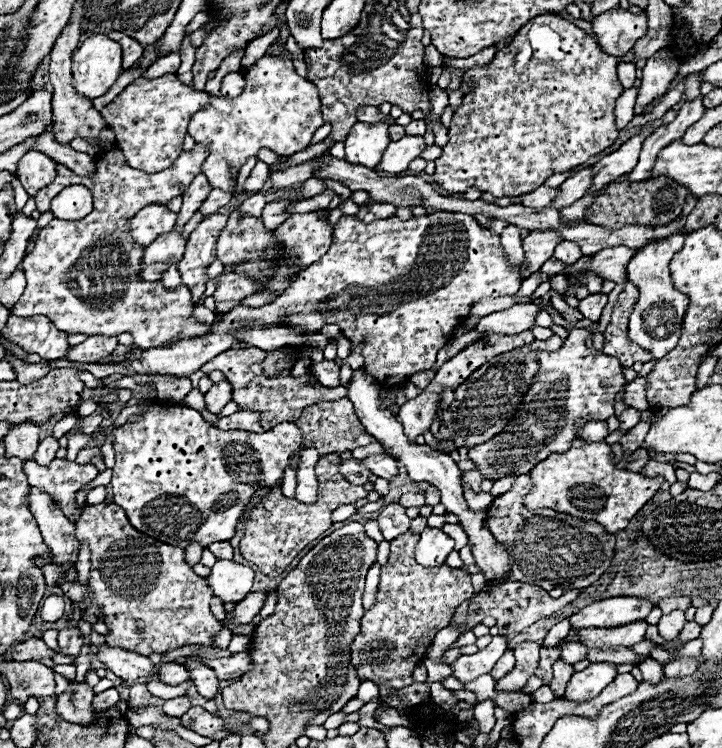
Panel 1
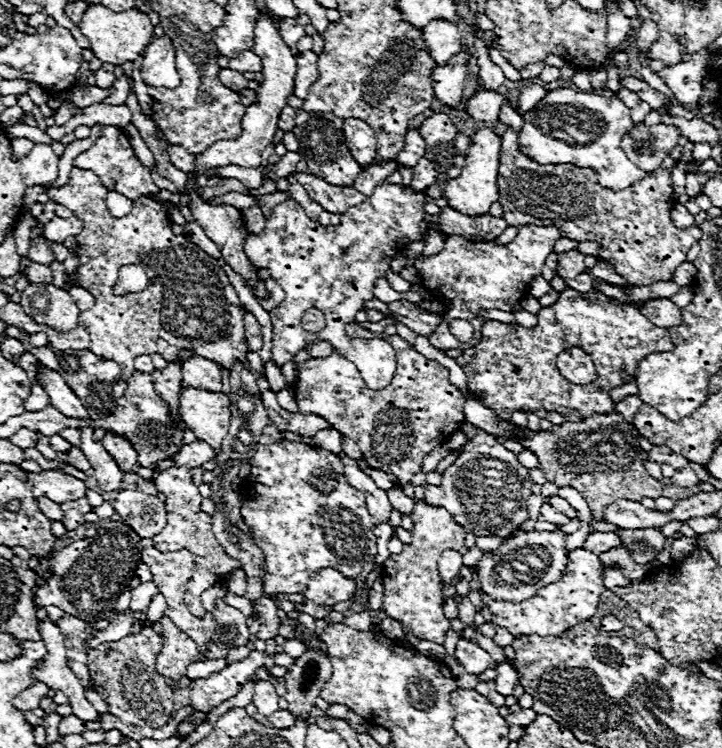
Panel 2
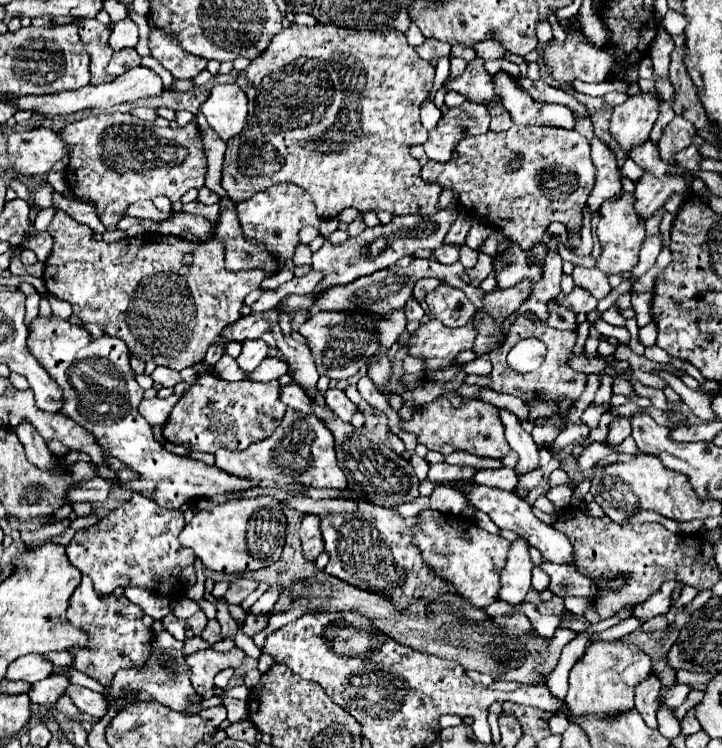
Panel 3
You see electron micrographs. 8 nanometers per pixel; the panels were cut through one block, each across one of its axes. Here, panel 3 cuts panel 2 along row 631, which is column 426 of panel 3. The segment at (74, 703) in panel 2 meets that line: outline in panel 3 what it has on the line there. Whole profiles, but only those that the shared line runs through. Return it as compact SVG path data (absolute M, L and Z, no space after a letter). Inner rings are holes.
M428 38L428 40L426 40L422 46L418 46L416 50L420 52L420 58L424 58L424 60L438 60L438 58L450 54L450 44L448 44L448 42L442 42L442 40Z

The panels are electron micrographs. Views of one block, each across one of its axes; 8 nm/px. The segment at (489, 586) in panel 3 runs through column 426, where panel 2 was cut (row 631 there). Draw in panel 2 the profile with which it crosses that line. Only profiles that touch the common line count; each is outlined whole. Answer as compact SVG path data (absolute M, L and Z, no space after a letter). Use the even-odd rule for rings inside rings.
M578 548L578 550L568 552L568 564L566 564L566 572L564 572L562 580L540 588L536 592L536 596L532 596L524 602L512 604L512 602L492 600L488 594L480 592L480 600L484 606L490 608L492 622L496 626L506 628L514 636L530 636L530 634L560 636L564 630L596 616L600 596L606 590L602 572L604 572L604 566L602 566L600 558L584 548Z

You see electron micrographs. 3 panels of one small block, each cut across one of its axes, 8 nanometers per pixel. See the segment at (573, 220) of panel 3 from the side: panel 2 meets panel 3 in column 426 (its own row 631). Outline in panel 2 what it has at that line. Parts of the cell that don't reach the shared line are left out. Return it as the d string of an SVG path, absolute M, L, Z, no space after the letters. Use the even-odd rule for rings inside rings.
M164 616L160 620L160 624L162 624L162 650L160 650L160 656L156 656L156 672L166 680L166 684L172 690L180 690L180 680L186 678L186 666L198 662L200 652L198 652L194 640L184 636L184 632L180 632L168 616Z

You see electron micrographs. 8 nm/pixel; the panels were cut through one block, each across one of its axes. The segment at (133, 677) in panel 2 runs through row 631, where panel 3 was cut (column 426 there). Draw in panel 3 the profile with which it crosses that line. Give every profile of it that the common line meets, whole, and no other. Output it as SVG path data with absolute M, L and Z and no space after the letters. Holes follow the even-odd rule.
M464 102L458 108L448 108L438 126L428 134L428 142L424 144L426 156L436 162L452 160L458 142L466 136L488 132L488 124L490 114L486 106Z

